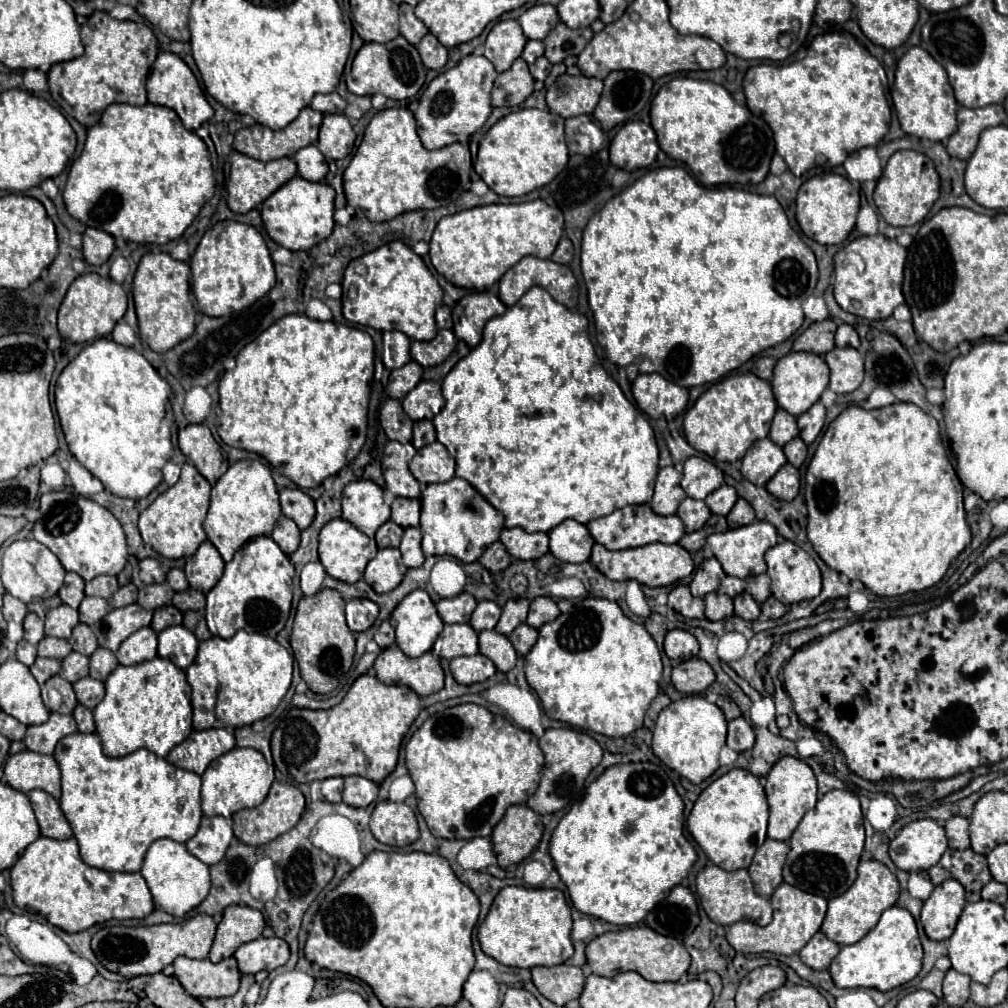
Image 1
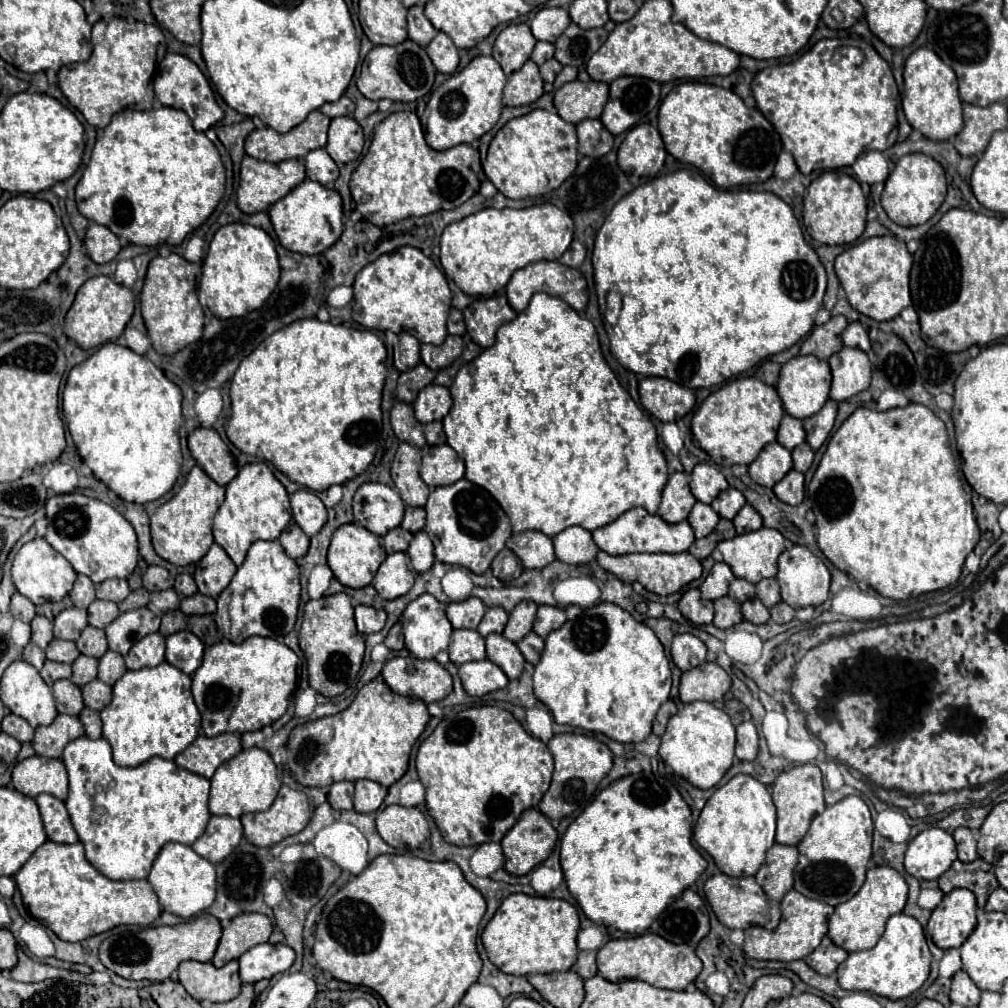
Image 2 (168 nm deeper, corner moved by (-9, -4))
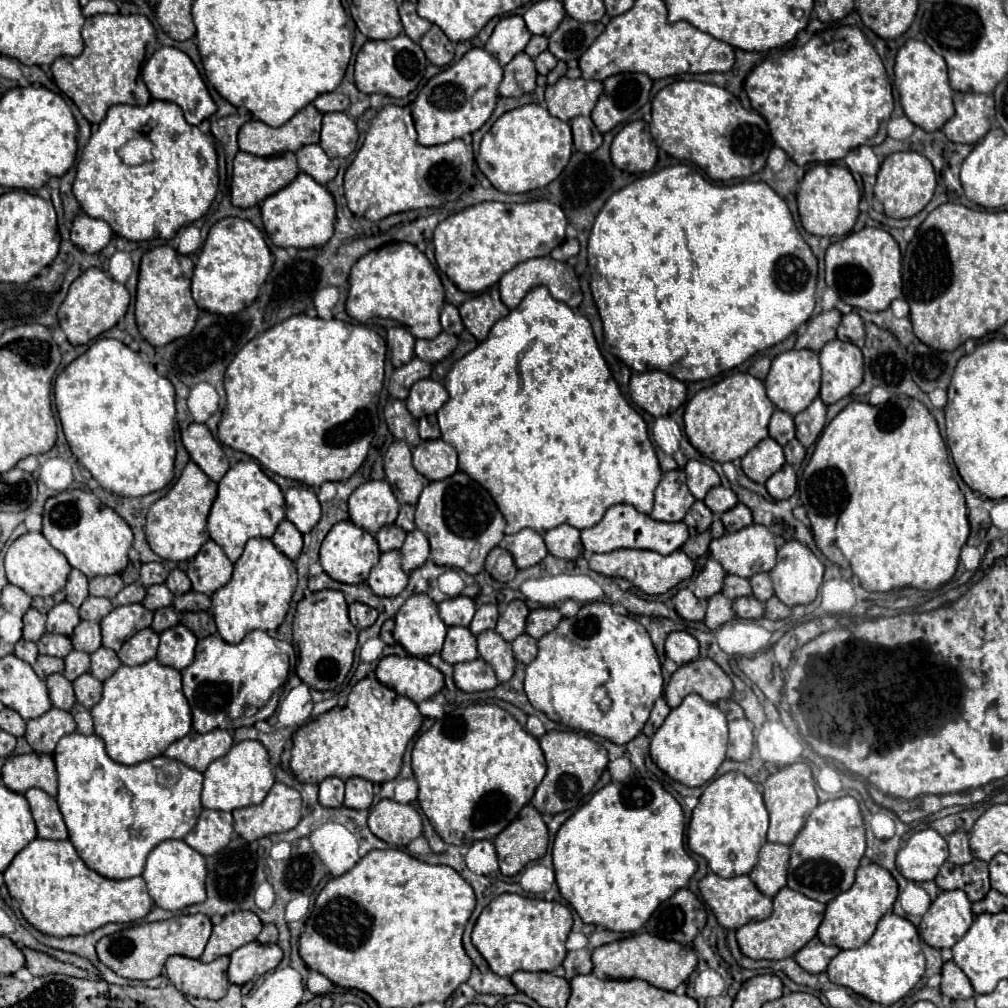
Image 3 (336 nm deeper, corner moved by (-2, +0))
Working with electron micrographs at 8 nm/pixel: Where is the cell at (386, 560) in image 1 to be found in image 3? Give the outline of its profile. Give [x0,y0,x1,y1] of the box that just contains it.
[368,552,408,596]

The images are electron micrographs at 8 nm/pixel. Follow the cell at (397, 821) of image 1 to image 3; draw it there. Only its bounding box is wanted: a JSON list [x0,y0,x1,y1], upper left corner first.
[368,800,422,846]

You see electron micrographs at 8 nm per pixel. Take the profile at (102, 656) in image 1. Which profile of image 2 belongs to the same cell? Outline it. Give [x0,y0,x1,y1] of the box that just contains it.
[97,652,127,684]

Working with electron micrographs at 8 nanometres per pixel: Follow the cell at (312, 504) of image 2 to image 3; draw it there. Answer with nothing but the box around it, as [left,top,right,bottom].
[286,488,320,534]

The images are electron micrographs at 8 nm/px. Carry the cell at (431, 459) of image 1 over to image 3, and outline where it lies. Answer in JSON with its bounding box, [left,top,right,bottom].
[414,438,458,480]

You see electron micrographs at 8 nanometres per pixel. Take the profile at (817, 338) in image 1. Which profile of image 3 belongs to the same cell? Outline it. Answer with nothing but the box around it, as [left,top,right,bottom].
[796,310,842,352]

